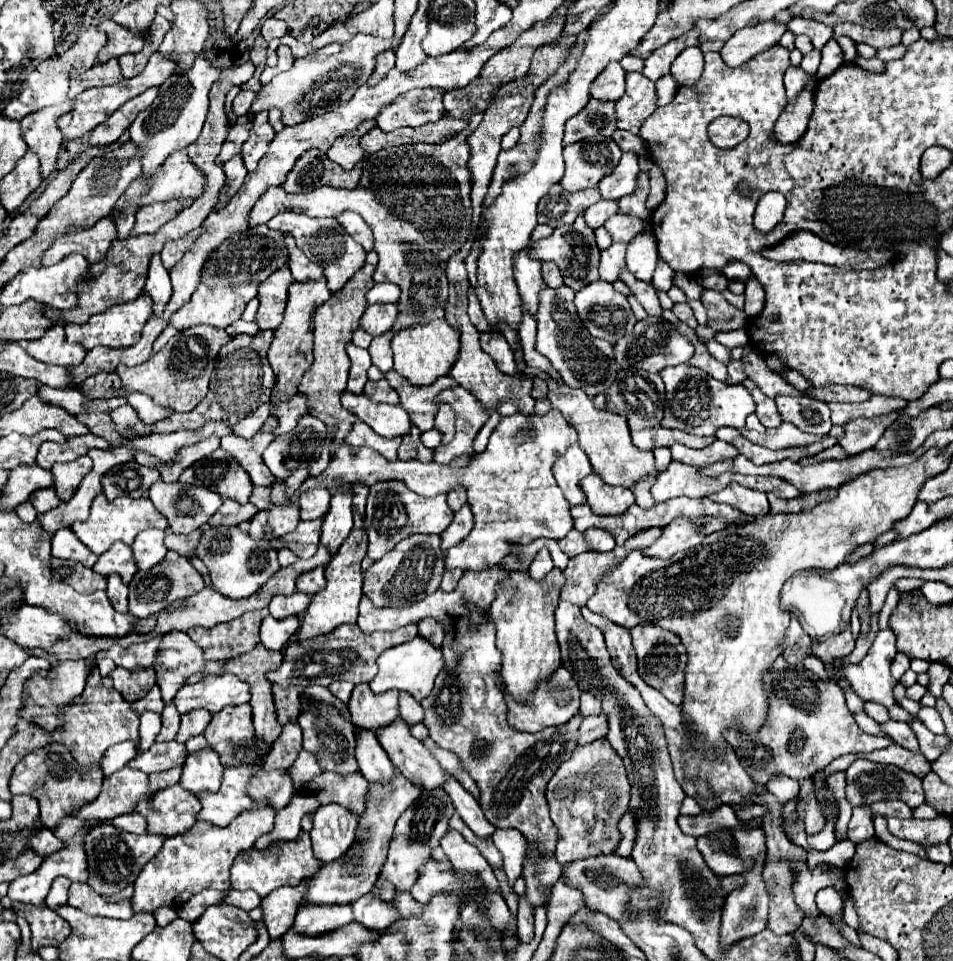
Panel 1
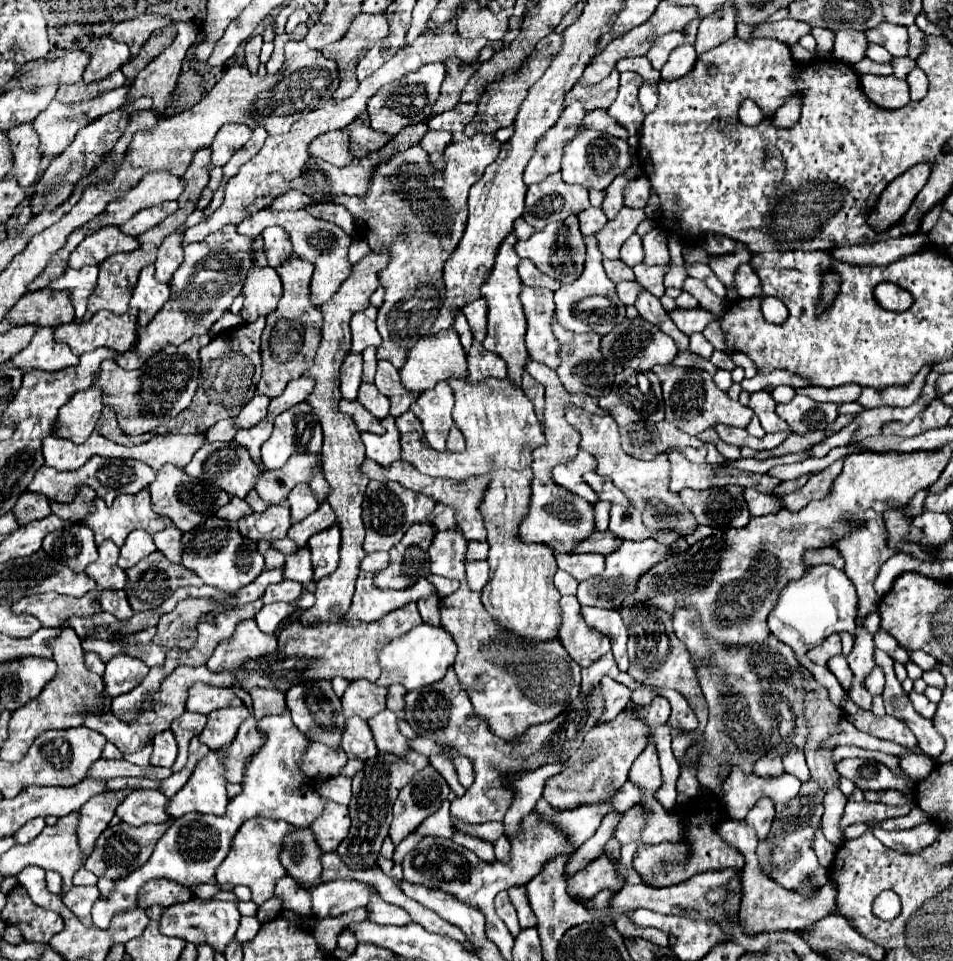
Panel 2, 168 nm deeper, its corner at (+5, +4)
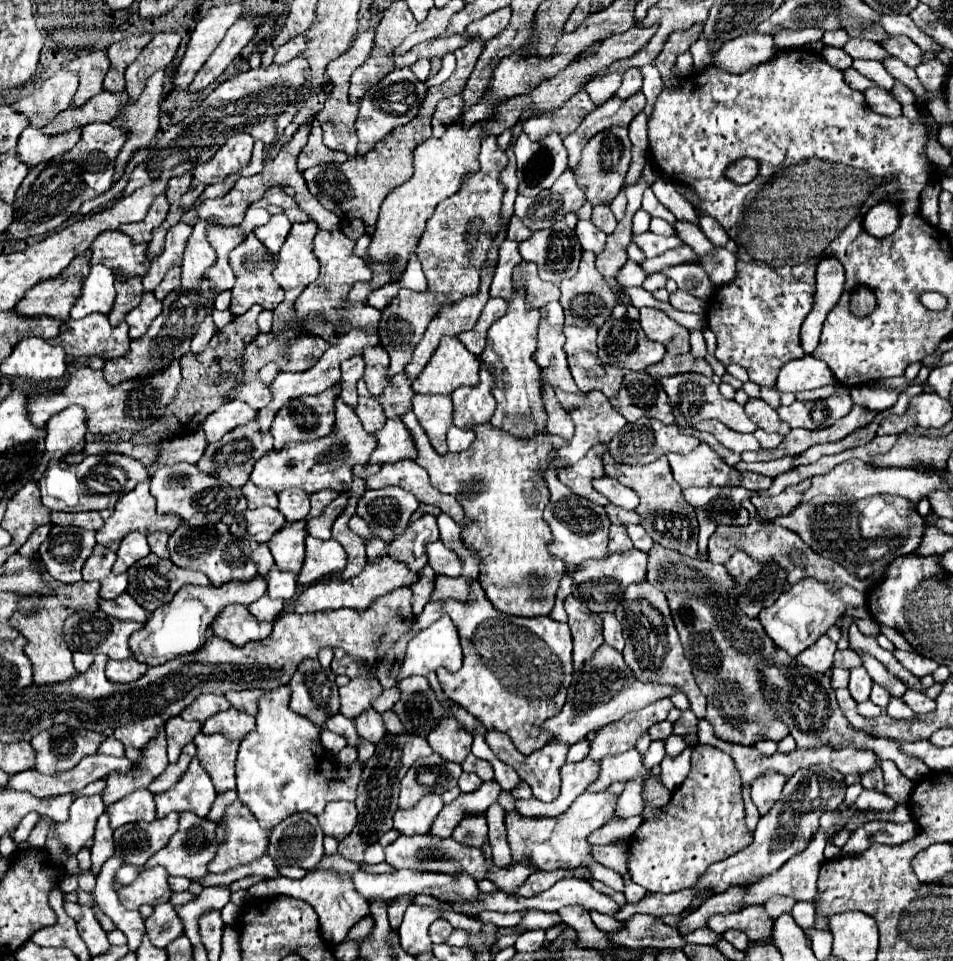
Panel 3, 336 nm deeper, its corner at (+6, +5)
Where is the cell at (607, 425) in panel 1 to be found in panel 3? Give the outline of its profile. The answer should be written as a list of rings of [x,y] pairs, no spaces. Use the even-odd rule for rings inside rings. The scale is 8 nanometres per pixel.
[[[604,452],[602,460],[604,460],[606,476],[618,478],[622,484],[630,486],[638,494],[640,504],[638,504],[636,512],[640,514],[640,518],[642,518],[640,524],[646,528],[646,532],[652,536],[652,540],[662,544],[662,546],[674,548],[674,550],[678,550],[682,554],[696,556],[698,554],[698,546],[696,546],[696,542],[698,542],[696,540],[698,538],[698,518],[696,518],[696,512],[694,510],[690,512],[690,506],[682,500],[682,488],[672,478],[666,456],[654,460],[654,462],[646,464],[646,466],[618,464],[610,456],[610,452]],[[662,514],[666,514],[666,516],[662,516]],[[656,518],[658,518],[658,522],[656,522]],[[662,522],[666,522],[666,532],[662,532]]]

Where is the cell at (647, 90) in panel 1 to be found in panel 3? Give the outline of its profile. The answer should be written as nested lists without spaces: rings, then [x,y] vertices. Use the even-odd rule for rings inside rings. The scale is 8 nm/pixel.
[[[628,68],[624,72],[624,78],[622,78],[622,86],[618,88],[616,96],[626,100],[630,96],[634,96],[636,92],[640,92],[640,86],[642,86],[642,74],[638,68]]]

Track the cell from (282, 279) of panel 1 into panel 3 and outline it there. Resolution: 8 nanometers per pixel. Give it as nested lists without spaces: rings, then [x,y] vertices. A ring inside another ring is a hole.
[[[248,234],[246,240],[230,252],[230,266],[236,274],[236,284],[232,288],[232,304],[230,304],[230,312],[234,316],[248,312],[254,304],[260,304],[266,310],[274,310],[284,300],[282,288],[272,278],[272,268],[274,268],[272,256],[254,234]]]

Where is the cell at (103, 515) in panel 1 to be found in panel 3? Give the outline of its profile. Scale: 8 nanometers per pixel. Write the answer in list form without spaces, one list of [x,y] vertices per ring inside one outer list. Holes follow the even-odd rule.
[[[140,482],[132,492],[120,496],[120,500],[116,502],[116,506],[114,506],[112,512],[102,510],[100,514],[102,514],[102,518],[104,518],[104,526],[96,532],[96,542],[102,544],[102,546],[106,546],[106,548],[110,548],[110,550],[114,550],[114,552],[118,550],[122,538],[124,538],[128,532],[138,530],[138,532],[142,532],[142,534],[148,536],[148,534],[152,534],[152,532],[164,530],[164,532],[170,532],[170,534],[172,534],[172,532],[182,524],[182,518],[180,518],[178,514],[158,514],[158,512],[156,512],[156,500],[154,500],[152,494],[148,492],[148,482]]]

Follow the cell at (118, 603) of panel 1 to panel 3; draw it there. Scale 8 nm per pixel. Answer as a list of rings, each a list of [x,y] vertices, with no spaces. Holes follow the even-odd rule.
[[[128,592],[120,594],[116,600],[100,600],[98,604],[100,604],[100,610],[104,610],[110,618],[146,622],[146,612],[144,612],[144,608],[138,606]]]

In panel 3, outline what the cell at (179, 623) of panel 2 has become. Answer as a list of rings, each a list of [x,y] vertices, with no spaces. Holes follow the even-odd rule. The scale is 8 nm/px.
[[[260,576],[250,580],[250,584],[230,582],[230,584],[224,584],[218,588],[216,586],[204,586],[204,588],[202,586],[186,586],[168,604],[158,608],[150,616],[146,626],[130,638],[130,648],[134,652],[134,658],[138,662],[148,664],[148,666],[158,666],[158,664],[164,664],[176,656],[192,654],[204,646],[206,628],[226,606],[230,606],[230,604],[248,606],[254,600],[262,598],[264,594],[266,594],[266,580]]]

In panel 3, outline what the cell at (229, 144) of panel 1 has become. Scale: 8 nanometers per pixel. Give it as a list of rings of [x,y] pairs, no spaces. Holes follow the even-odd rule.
[[[240,132],[232,136],[206,164],[200,164],[194,168],[194,182],[206,182],[214,184],[222,178],[226,178],[232,172],[238,172],[242,166],[248,164],[252,154],[252,136],[246,132]]]

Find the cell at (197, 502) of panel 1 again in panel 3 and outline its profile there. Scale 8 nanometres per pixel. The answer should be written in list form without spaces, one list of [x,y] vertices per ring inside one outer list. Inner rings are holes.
[[[186,462],[156,468],[150,478],[150,494],[156,498],[158,514],[174,512],[192,526],[220,522],[222,516],[228,510],[234,510],[234,506],[238,502],[238,492],[234,488],[220,484],[214,476],[208,476],[208,474],[200,472],[194,464],[186,464]]]

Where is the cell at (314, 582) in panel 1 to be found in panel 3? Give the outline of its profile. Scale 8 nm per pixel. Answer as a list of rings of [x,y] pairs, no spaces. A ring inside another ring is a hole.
[[[302,520],[294,524],[286,524],[280,532],[276,532],[276,536],[272,536],[268,546],[280,570],[288,570],[296,574],[302,570],[306,536],[308,532],[306,528],[302,528]]]

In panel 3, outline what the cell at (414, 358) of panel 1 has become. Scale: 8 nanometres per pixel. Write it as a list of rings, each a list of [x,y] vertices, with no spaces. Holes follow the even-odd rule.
[[[444,336],[432,354],[426,368],[420,372],[420,376],[414,380],[412,388],[420,394],[452,394],[458,386],[470,386],[478,382],[478,368],[480,360],[466,350],[466,346],[456,336]]]

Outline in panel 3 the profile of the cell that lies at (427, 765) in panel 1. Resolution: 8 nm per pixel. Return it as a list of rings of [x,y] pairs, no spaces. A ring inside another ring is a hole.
[[[366,710],[362,712],[362,716],[358,716],[356,720],[356,728],[358,728],[358,734],[372,742],[372,744],[378,744],[384,736],[386,736],[386,726],[384,726],[384,720],[382,720],[382,714],[376,712],[376,710]]]

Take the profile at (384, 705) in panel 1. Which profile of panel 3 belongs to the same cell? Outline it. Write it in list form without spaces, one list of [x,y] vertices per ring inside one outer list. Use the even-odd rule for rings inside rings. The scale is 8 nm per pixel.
[[[358,676],[340,688],[340,714],[358,718],[362,712],[372,708],[372,700],[382,694],[382,686],[376,678]]]

